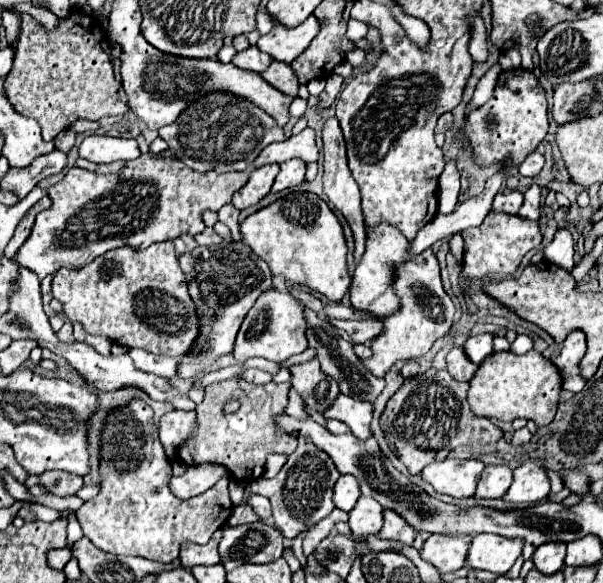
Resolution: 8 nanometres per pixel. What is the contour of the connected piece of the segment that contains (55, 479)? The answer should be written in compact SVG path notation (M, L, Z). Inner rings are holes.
M44 471L40 475L40 485L46 489L48 495L58 495L58 497L66 497L66 495L76 495L78 489L82 487L82 477L74 475L74 473L66 473L66 471Z

